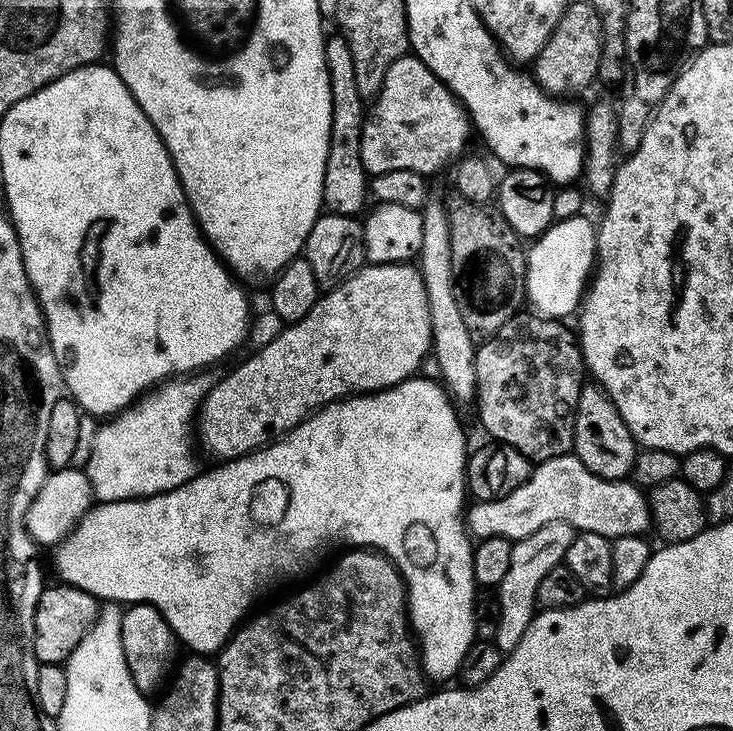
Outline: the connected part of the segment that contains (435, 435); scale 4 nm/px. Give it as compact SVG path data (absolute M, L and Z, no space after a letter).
M417 374L411 380L404 380L392 388L381 392L366 392L354 396L345 396L332 404L312 413L296 427L285 432L271 444L249 452L246 456L237 456L235 460L217 463L217 468L209 472L201 471L182 486L171 488L169 492L147 496L144 499L118 500L97 503L85 512L84 517L72 527L72 531L55 545L56 572L65 584L72 584L96 597L97 601L121 600L124 606L132 604L152 604L163 614L172 627L177 641L196 654L216 654L224 643L232 637L242 621L249 615L248 607L256 600L256 588L268 588L279 580L292 580L312 568L331 548L343 549L351 546L356 550L380 552L392 563L404 579L408 594L408 623L418 641L420 665L425 677L432 680L448 680L459 673L462 658L466 650L477 639L476 636L476 592L478 585L474 578L472 565L473 537L465 527L466 481L464 452L464 428L456 417L457 405L448 392L435 379L425 379Z

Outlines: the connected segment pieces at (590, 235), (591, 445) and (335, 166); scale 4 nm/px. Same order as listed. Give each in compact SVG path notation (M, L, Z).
M581 214L553 222L541 236L535 237L536 245L527 249L524 291L530 297L530 304L532 300L531 307L541 316L568 318L582 303L596 264L597 225L586 217Z
M586 384L580 389L575 408L575 432L572 439L573 453L592 474L607 480L627 479L632 473L638 445L617 407L599 385Z
M329 35L324 41L332 121L322 186L323 207L334 214L359 217L365 211L364 203L370 200L370 174L362 166L362 126L366 115L366 100L358 94L358 78L354 78L354 58L350 54L350 46L343 35L335 35Z

